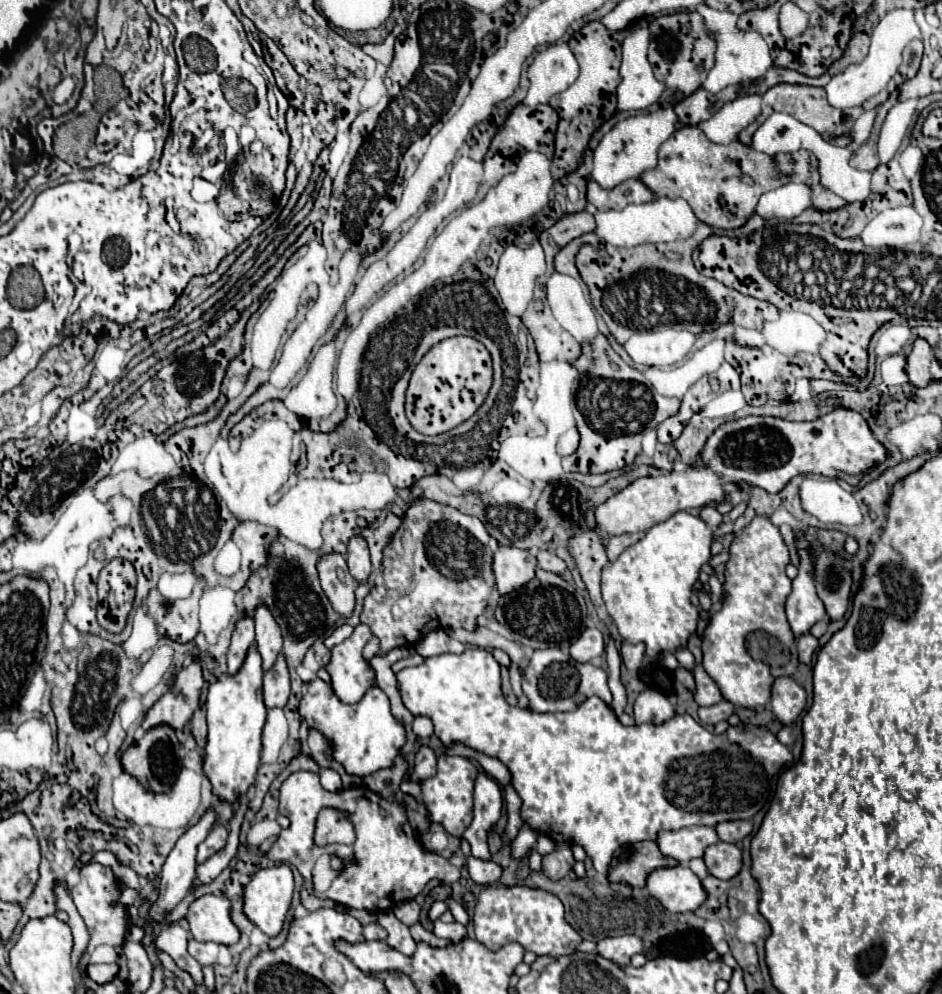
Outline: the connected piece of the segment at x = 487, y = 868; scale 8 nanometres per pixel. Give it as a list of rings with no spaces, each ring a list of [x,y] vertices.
[[[473,855],[467,859],[467,869],[469,869],[469,877],[477,885],[491,885],[491,883],[499,881],[499,877],[501,877],[501,867],[497,863],[491,860],[484,861]]]

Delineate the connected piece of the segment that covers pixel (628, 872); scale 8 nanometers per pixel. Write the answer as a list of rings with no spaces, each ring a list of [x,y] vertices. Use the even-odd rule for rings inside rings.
[[[643,841],[637,843],[633,849],[633,855],[627,861],[613,863],[609,867],[609,879],[611,881],[623,881],[631,887],[645,887],[647,875],[659,867],[675,867],[677,861],[665,857],[657,843]]]

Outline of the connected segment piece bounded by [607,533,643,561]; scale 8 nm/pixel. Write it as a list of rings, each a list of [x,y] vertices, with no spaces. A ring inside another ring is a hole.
[[[625,533],[625,535],[611,537],[611,539],[609,539],[609,545],[607,545],[607,557],[609,557],[609,561],[615,561],[625,547],[633,545],[633,543],[639,541],[641,537],[643,537],[643,533]]]

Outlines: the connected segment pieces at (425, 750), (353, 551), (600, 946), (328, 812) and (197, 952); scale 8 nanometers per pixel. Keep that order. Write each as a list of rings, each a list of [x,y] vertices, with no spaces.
[[[421,747],[419,753],[415,755],[413,769],[409,773],[409,781],[425,781],[433,777],[437,771],[437,755],[429,747]]]
[[[353,537],[349,541],[349,549],[347,549],[347,563],[349,563],[349,571],[355,577],[357,583],[367,583],[369,575],[371,575],[371,561],[369,561],[369,547],[365,543],[363,537]]]
[[[637,935],[605,937],[597,943],[597,953],[619,965],[629,965],[629,957],[643,951],[643,941]]]
[[[323,809],[317,819],[315,829],[315,843],[329,845],[329,843],[353,843],[355,831],[349,817],[335,809]]]
[[[195,939],[189,941],[189,953],[201,963],[201,965],[215,965],[217,955],[219,955],[219,945],[217,943],[199,943]]]

